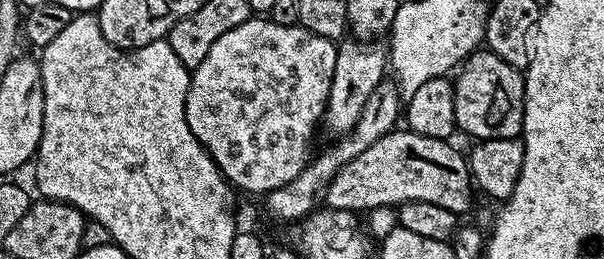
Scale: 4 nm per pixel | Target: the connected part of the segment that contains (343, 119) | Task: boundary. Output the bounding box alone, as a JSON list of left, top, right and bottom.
[318,40,386,140]

